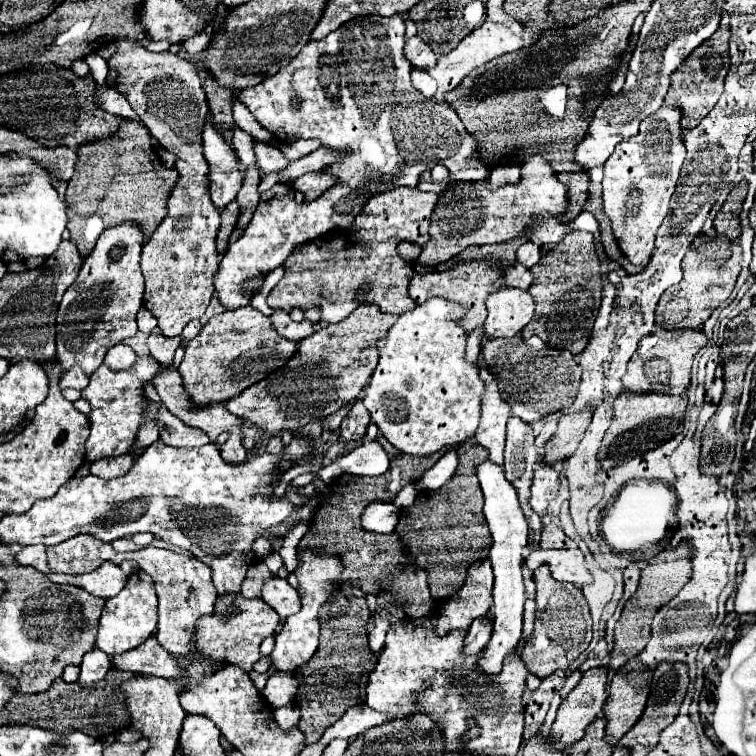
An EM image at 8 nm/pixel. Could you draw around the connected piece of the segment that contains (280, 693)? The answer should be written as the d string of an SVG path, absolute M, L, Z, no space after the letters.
M273 674L267 680L265 698L273 708L293 704L297 697L297 680L294 674Z

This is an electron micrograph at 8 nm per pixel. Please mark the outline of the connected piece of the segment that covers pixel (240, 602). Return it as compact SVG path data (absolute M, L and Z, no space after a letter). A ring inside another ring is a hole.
M237 594L237 598L219 598L213 616L201 618L201 622L197 624L197 648L201 650L201 654L205 654L205 658L217 658L219 662L227 660L227 664L237 664L237 666L243 666L245 672L251 672L253 664L261 656L259 644L263 642L263 638L275 634L277 624L279 624L277 612L259 598L247 600L241 594ZM229 602L237 602L237 608L241 612L225 620L223 616L225 616L225 610L229 608Z

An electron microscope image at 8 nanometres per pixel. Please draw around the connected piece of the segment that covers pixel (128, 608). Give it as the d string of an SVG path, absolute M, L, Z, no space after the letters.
M138 570L128 578L125 588L117 596L113 596L105 602L105 608L101 612L99 626L97 626L97 642L95 644L105 654L117 656L117 654L123 654L127 650L141 646L153 634L155 626L157 626L155 584L151 576Z

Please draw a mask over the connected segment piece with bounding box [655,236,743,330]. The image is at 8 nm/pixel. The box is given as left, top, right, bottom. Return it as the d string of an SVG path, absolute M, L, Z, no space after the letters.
M717 236L717 240L703 244L703 246L691 246L683 258L683 280L677 286L671 286L665 290L657 304L657 324L661 328L673 330L673 328L697 328L699 324L707 322L707 318L713 314L713 310L729 298L729 294L735 288L737 276L741 272L741 246L737 242L731 242L725 236Z

